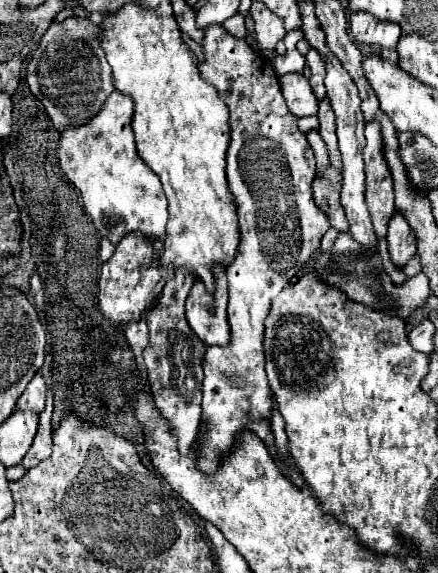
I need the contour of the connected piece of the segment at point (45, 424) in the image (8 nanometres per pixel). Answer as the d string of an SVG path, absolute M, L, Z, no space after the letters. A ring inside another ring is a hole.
M50 389L48 395L46 395L46 407L40 413L40 427L38 427L38 433L34 437L34 443L32 443L30 451L26 453L26 457L20 463L24 469L30 469L30 467L38 465L40 461L50 457L50 453L52 453L52 421L50 421L52 409L54 409L52 401L54 399L52 399L52 389Z

